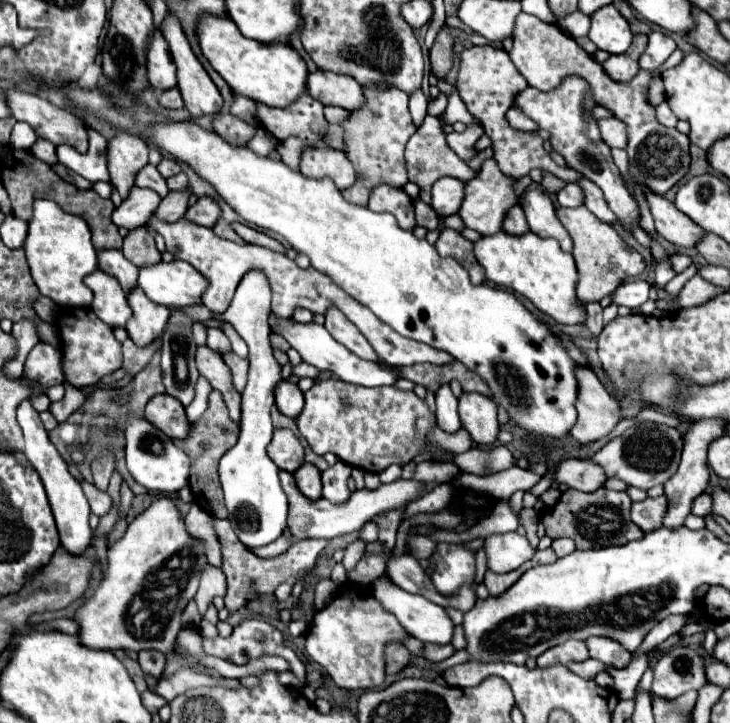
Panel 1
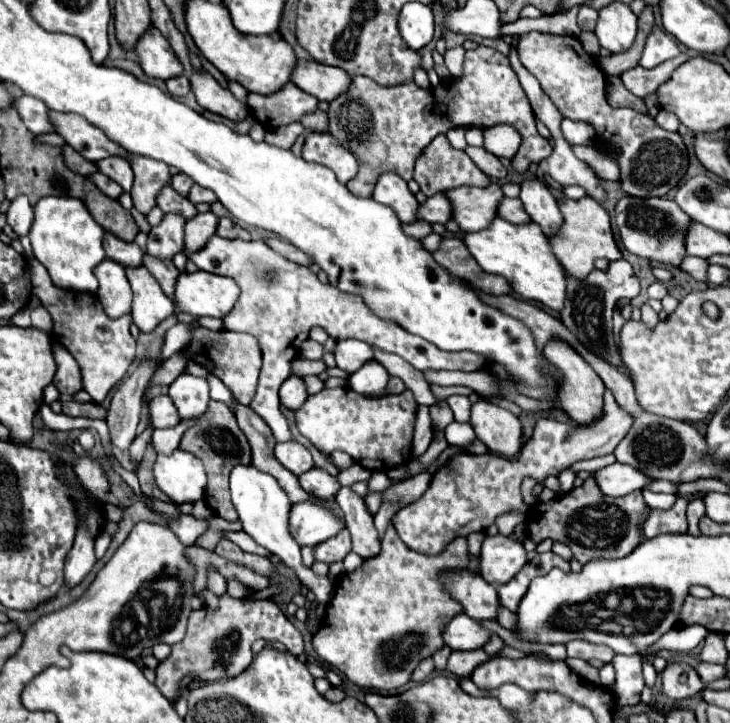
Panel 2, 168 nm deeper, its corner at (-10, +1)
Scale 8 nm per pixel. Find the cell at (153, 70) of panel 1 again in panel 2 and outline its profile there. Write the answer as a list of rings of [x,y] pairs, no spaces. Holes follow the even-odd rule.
[[[157,27],[147,29],[139,37],[139,41],[135,45],[135,53],[137,53],[141,69],[149,77],[167,81],[169,77],[183,73],[183,65],[179,63],[169,41],[161,35],[161,31]]]

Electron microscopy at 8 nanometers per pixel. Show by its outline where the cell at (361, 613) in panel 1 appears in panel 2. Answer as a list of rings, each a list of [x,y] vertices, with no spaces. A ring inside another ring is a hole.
[[[389,523],[383,541],[381,541],[383,553],[375,559],[363,561],[363,565],[353,571],[339,577],[335,595],[327,607],[327,615],[319,627],[319,631],[313,637],[313,647],[317,655],[339,669],[349,681],[353,681],[359,687],[367,689],[397,689],[411,681],[413,669],[427,657],[433,657],[439,649],[445,647],[443,631],[447,627],[447,621],[451,621],[455,615],[463,613],[463,607],[459,601],[451,597],[447,589],[439,583],[439,573],[447,571],[465,571],[467,569],[467,539],[457,537],[451,541],[439,557],[427,557],[421,553],[411,551],[397,535],[393,523]]]

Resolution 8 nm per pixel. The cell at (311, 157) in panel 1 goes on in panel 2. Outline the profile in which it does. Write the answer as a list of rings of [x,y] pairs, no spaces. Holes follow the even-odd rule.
[[[309,133],[303,145],[303,159],[329,167],[339,183],[347,183],[357,173],[355,157],[343,149],[331,133]]]

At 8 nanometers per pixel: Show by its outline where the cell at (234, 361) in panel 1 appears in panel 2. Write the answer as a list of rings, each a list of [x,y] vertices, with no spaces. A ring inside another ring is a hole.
[[[195,327],[191,329],[191,343],[183,353],[193,363],[205,367],[211,375],[219,377],[231,389],[231,393],[241,405],[249,405],[253,401],[261,371],[261,349],[255,337],[251,337],[249,333],[209,331],[205,327]]]

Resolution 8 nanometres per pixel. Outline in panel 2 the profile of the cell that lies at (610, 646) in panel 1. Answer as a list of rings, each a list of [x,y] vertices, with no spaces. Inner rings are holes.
[[[615,655],[611,661],[617,671],[617,681],[611,689],[617,705],[639,705],[641,689],[645,687],[641,675],[641,657],[639,655]]]

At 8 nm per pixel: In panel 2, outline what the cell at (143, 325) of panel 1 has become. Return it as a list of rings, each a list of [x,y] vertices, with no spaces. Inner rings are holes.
[[[145,265],[125,269],[133,289],[133,323],[141,331],[153,331],[165,317],[173,315],[175,305],[161,291],[157,279],[147,271]]]

